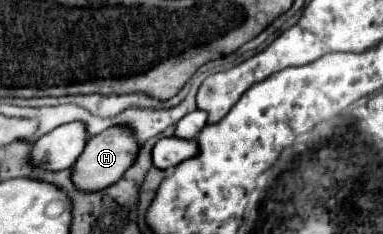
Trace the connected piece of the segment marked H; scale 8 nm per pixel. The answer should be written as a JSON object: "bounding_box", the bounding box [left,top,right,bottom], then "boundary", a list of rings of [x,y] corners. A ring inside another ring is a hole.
{"bounding_box":[71,127,139,191],"boundary":[[[109,127],[87,141],[85,151],[79,155],[79,159],[73,165],[75,171],[71,179],[81,191],[105,189],[123,177],[127,167],[131,167],[131,163],[135,161],[137,153],[139,153],[139,143],[135,139],[135,133],[129,127]]]}

